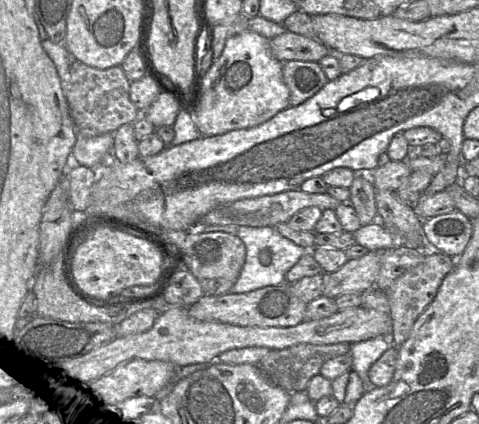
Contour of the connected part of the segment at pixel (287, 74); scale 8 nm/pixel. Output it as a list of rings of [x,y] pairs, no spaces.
[[[290,60],[282,63],[283,79],[290,93],[290,106],[302,104],[328,82],[318,62]]]

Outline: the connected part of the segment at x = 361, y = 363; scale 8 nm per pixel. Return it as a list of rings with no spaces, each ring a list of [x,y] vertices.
[[[377,336],[351,344],[349,354],[352,357],[352,370],[361,378],[365,390],[375,387],[369,379],[370,367],[391,346],[391,340],[385,336]]]

